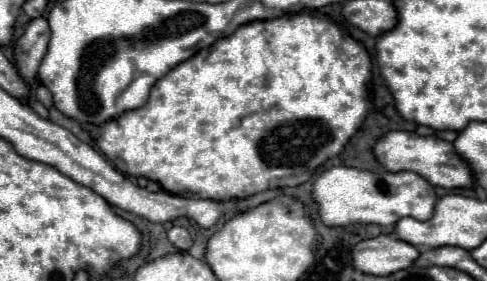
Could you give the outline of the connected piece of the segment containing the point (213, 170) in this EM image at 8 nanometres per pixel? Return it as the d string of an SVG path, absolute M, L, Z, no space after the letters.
M297 12L289 16L279 16L273 20L255 20L243 24L233 32L233 36L217 40L213 46L199 50L193 58L177 64L171 72L167 72L161 80L151 88L151 96L143 108L121 114L117 120L109 120L99 126L99 150L113 160L115 168L123 174L145 176L149 180L159 182L167 192L189 196L189 198L207 198L207 200L243 200L263 190L273 188L295 188L315 174L319 166L323 166L329 158L335 158L343 146L351 140L351 136L361 128L363 120L371 110L369 100L369 84L371 84L371 56L365 46L353 36L345 34L335 22L325 16L317 16L311 12Z

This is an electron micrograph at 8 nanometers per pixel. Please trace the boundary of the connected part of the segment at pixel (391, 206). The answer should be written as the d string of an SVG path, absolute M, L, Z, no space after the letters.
M335 166L325 170L313 186L313 200L319 206L319 214L321 220L327 226L347 226L347 224L379 224L379 226L395 226L397 220L401 218L415 218L415 220L429 220L435 212L435 204L437 204L437 194L433 192L433 186L423 180L419 174L415 172L397 172L397 174L375 174L375 172L367 172L367 170L357 170L357 168L347 168L347 166Z

